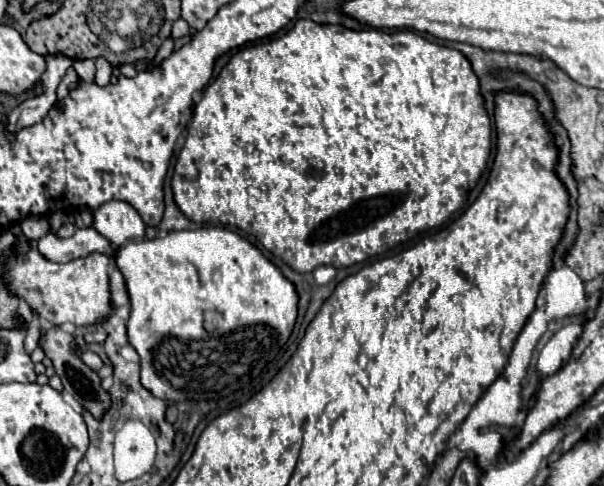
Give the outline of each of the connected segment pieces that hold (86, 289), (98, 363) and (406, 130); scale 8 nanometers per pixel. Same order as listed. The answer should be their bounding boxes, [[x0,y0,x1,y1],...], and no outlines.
[[5,250,113,326],[81,350,103,370],[173,20,491,272]]

